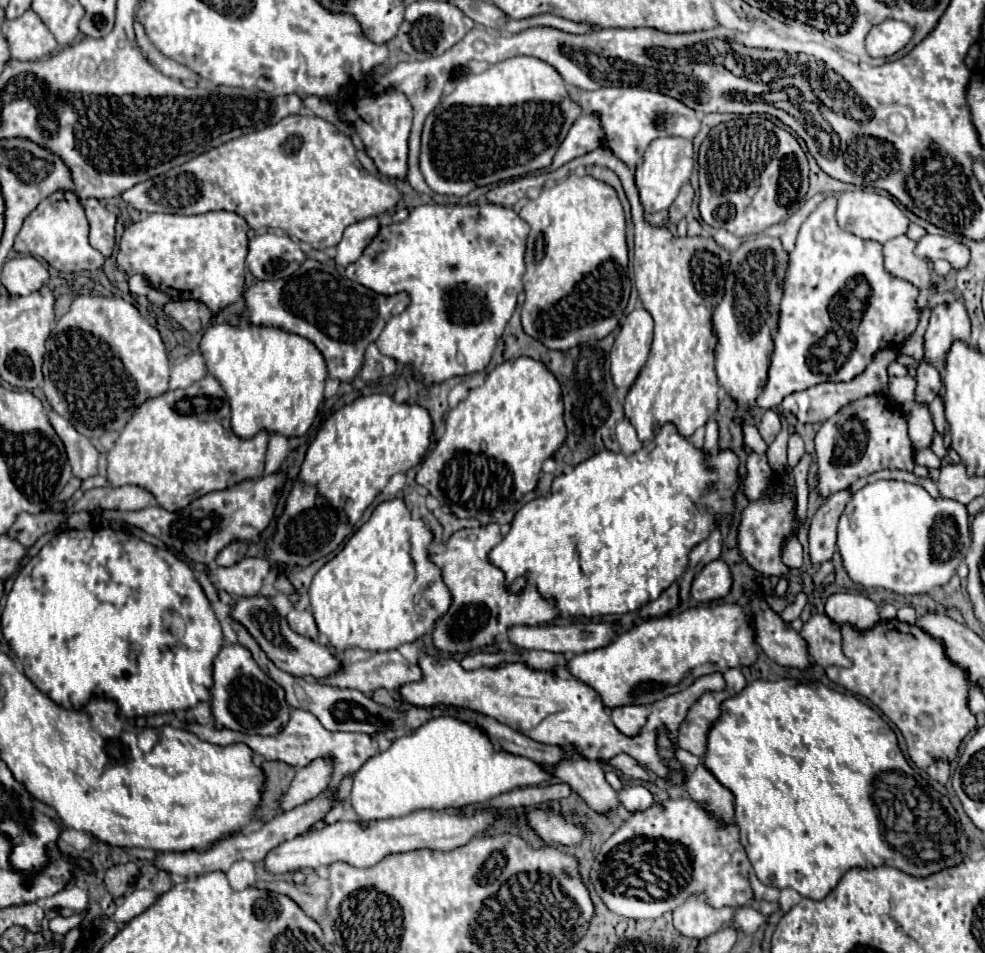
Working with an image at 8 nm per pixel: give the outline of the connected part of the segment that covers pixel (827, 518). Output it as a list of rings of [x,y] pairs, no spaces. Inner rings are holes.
[[[842,489],[828,497],[816,511],[808,533],[812,563],[824,563],[832,559],[832,553],[836,549],[836,525],[850,497],[850,489]]]

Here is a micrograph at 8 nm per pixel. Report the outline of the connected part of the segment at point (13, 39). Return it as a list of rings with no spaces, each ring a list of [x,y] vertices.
[[[32,9],[14,21],[6,19],[2,25],[2,35],[10,45],[12,59],[20,61],[36,61],[50,55],[58,47],[54,35]]]

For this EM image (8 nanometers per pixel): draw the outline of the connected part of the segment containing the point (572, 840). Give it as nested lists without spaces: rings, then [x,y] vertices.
[[[534,809],[526,813],[526,819],[536,829],[540,839],[546,843],[562,843],[562,845],[578,845],[584,837],[584,831],[578,829],[574,823],[566,823],[562,815],[556,815],[552,811],[540,811]]]

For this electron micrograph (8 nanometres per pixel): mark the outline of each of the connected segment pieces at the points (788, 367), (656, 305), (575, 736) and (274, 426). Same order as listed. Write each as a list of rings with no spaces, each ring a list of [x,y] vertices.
[[[828,195],[820,207],[816,207],[816,211],[802,223],[796,247],[790,253],[768,383],[756,401],[760,409],[774,409],[786,395],[824,381],[852,381],[868,367],[876,351],[898,349],[918,327],[922,309],[918,309],[916,299],[920,289],[904,279],[888,275],[880,243],[840,231],[840,225],[836,223],[836,203],[836,195]]]
[[[598,147],[592,153],[576,157],[568,163],[568,173],[578,165],[598,163],[612,169],[626,191],[632,205],[632,221],[636,227],[634,249],[634,279],[642,307],[654,319],[654,341],[650,357],[630,387],[624,411],[634,425],[642,443],[650,441],[664,423],[674,423],[678,433],[690,437],[718,409],[718,379],[714,371],[716,335],[712,331],[712,311],[724,297],[724,271],[730,253],[720,247],[710,235],[674,237],[666,227],[654,227],[644,219],[644,209],[634,185],[634,171],[616,159],[608,147]]]
[[[424,655],[420,659],[420,669],[422,669],[422,681],[400,687],[404,701],[416,707],[432,707],[438,703],[466,707],[470,711],[494,717],[496,721],[512,727],[514,731],[524,733],[526,737],[534,741],[540,741],[546,745],[558,745],[558,747],[572,745],[586,759],[610,759],[618,753],[626,753],[634,757],[646,771],[656,773],[664,781],[668,781],[668,777],[676,773],[676,769],[666,767],[658,755],[658,747],[656,747],[658,727],[664,727],[668,731],[668,739],[672,739],[676,747],[674,755],[680,765],[678,771],[684,777],[688,777],[696,769],[700,759],[678,747],[676,731],[680,729],[680,723],[684,721],[688,707],[692,707],[692,703],[696,703],[696,699],[704,691],[724,689],[724,677],[720,673],[704,675],[698,681],[694,681],[690,687],[686,687],[684,691],[668,695],[652,703],[648,721],[640,729],[640,733],[634,737],[626,737],[614,727],[610,713],[604,707],[600,695],[578,679],[560,679],[548,671],[528,669],[522,663],[508,663],[498,669],[480,667],[476,671],[464,671],[456,659],[432,657],[432,655]]]
[[[212,323],[204,331],[200,351],[206,361],[208,373],[218,379],[228,395],[232,409],[232,431],[238,437],[250,439],[262,429],[270,433],[282,433],[286,437],[300,437],[310,429],[318,407],[324,401],[326,381],[326,363],[314,343],[278,327],[264,327],[252,323],[242,323],[240,327],[234,327],[226,323]]]

